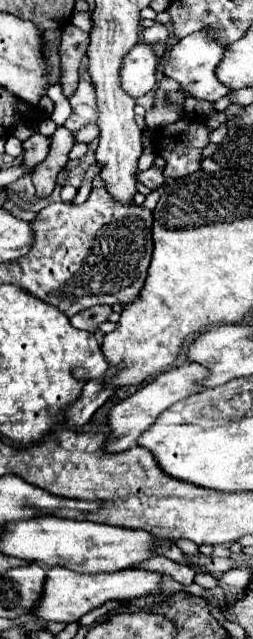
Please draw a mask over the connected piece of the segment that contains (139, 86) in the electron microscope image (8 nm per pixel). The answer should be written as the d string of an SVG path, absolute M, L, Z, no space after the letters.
M139 44L131 54L127 54L123 62L121 74L121 86L131 94L133 98L145 96L157 82L157 68L159 62L155 58L155 52L149 44Z

